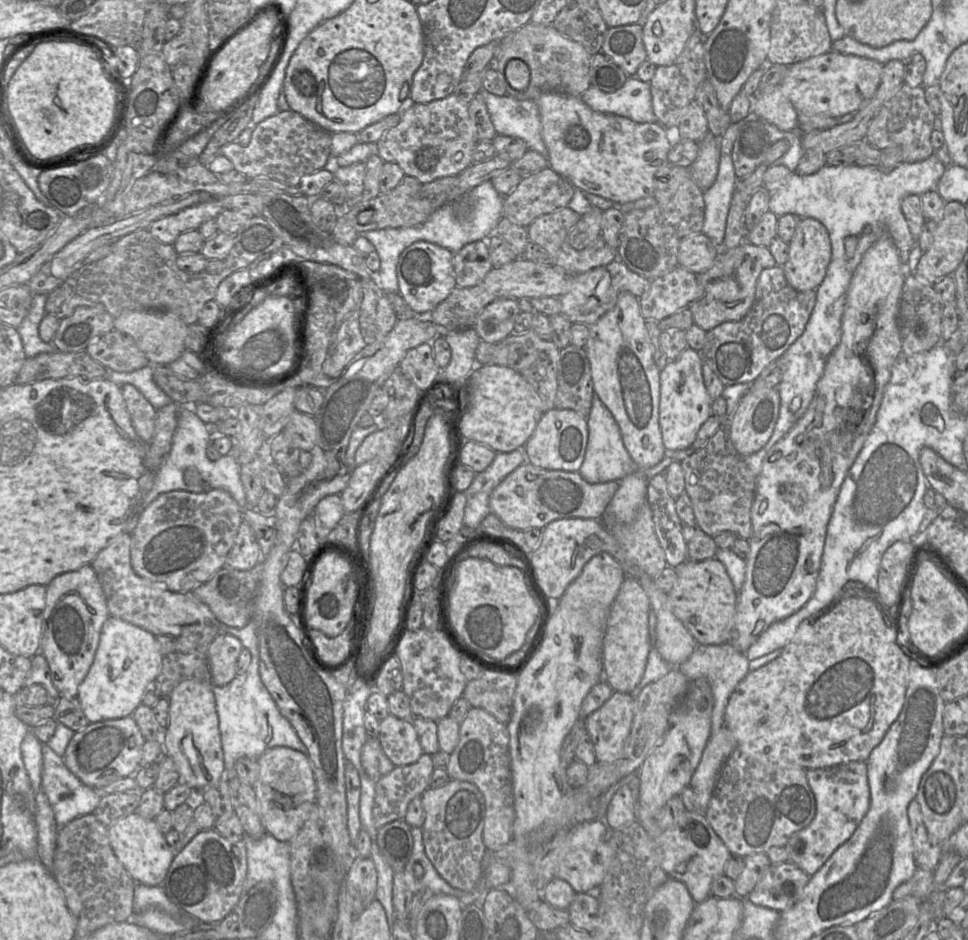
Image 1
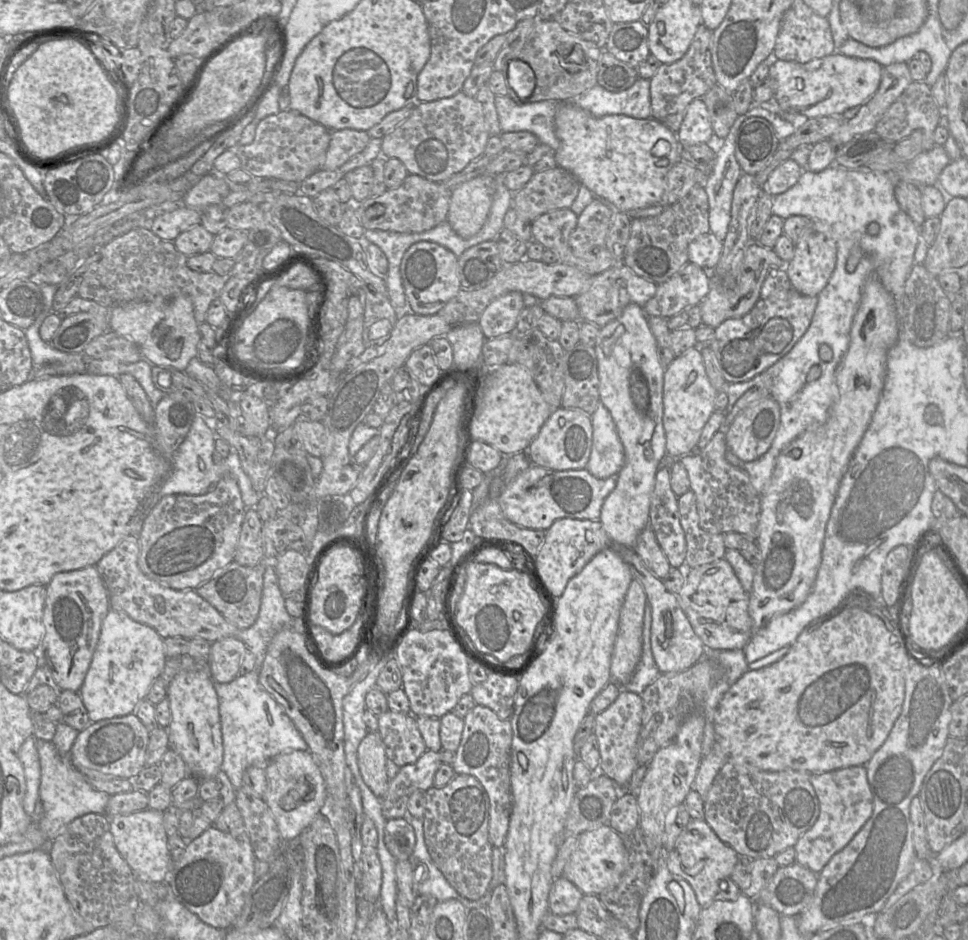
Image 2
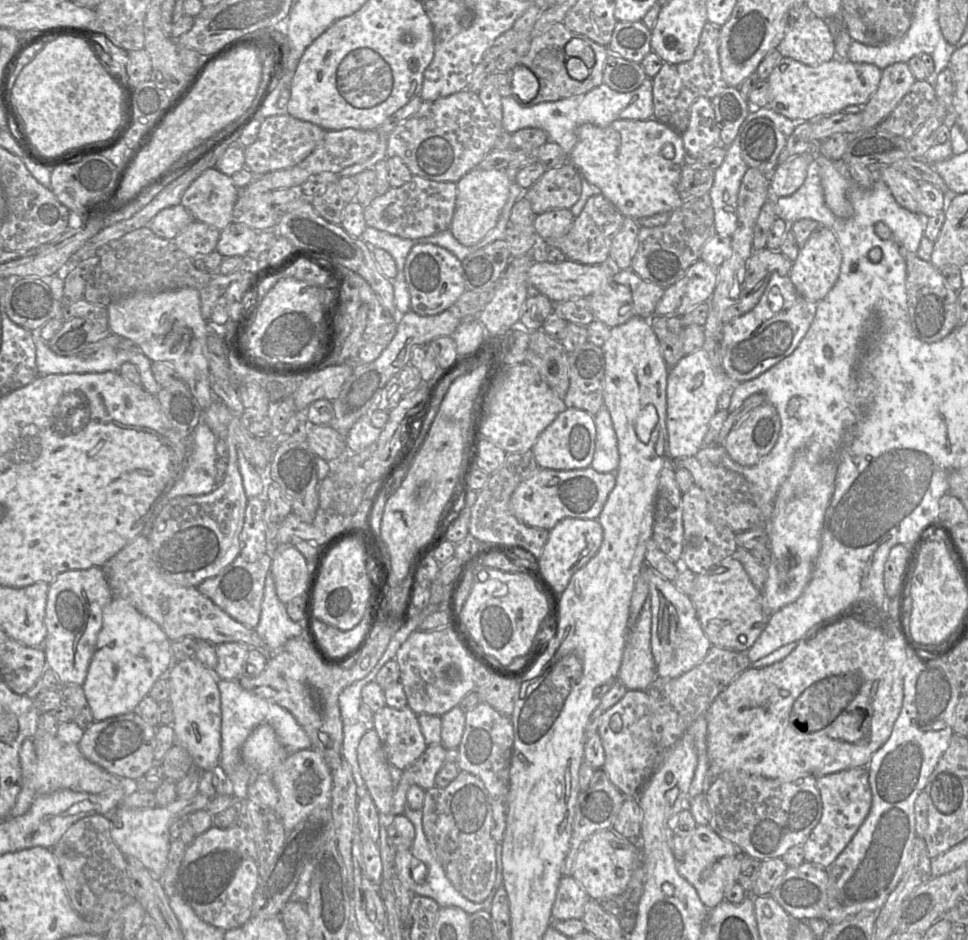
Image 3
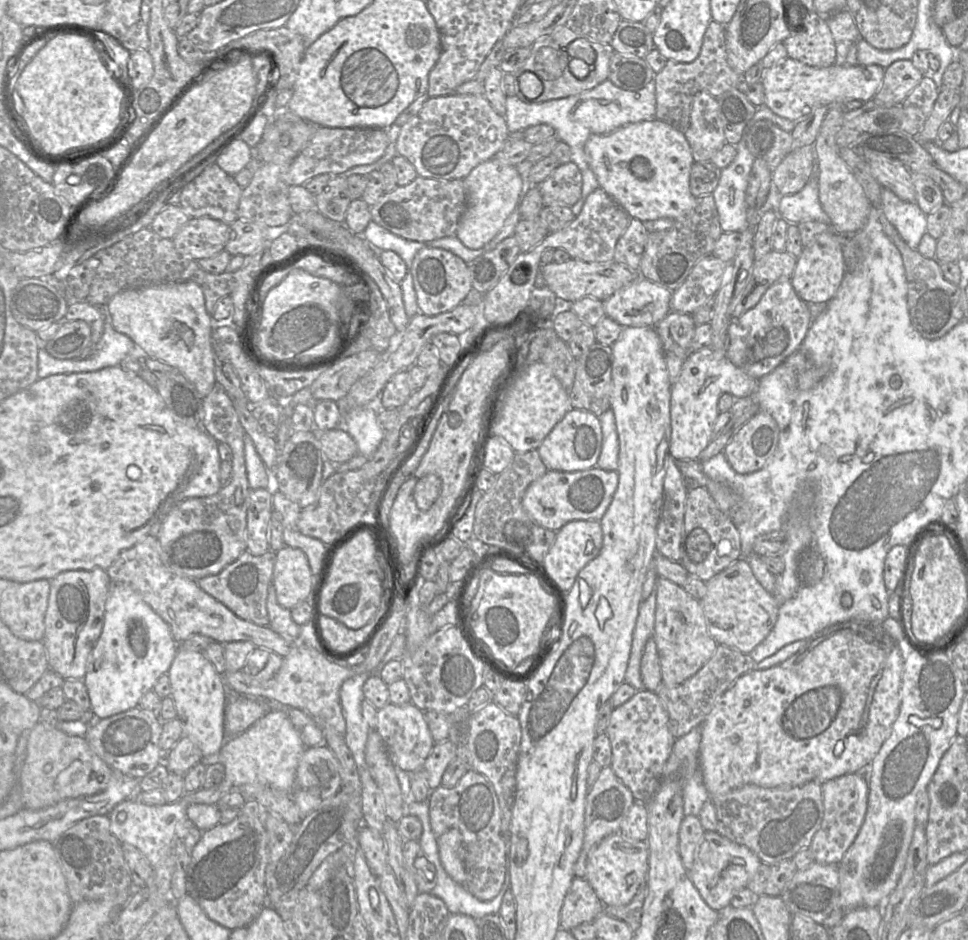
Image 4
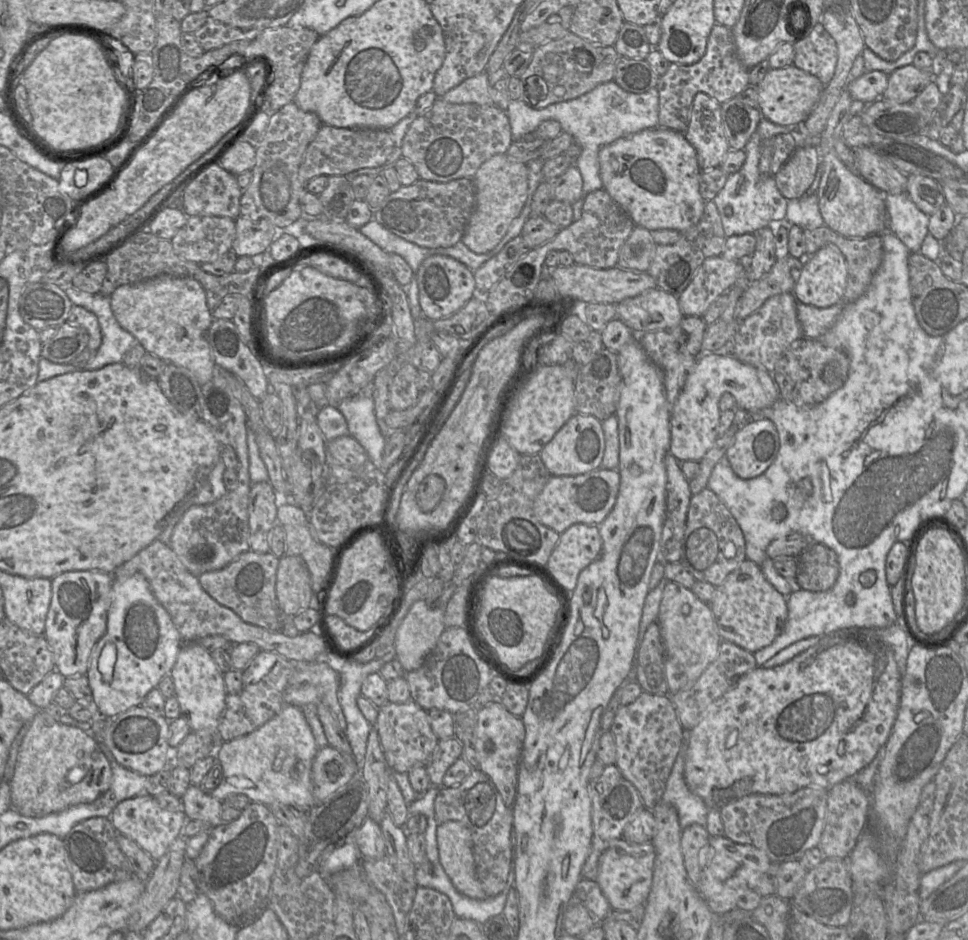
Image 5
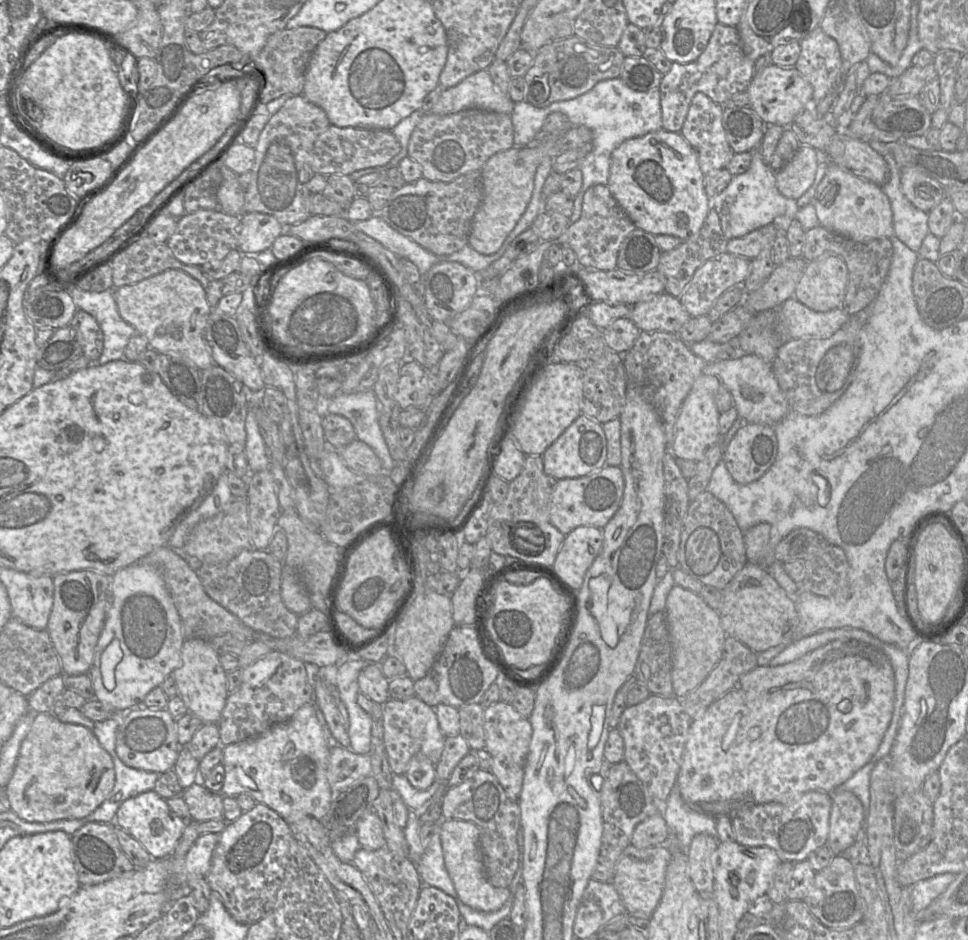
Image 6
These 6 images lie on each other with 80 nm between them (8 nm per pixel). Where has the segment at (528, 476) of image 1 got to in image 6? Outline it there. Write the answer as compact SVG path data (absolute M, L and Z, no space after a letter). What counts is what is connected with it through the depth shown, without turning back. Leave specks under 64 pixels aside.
M610 465L584 477L558 480L550 498L550 522L564 535L579 526L603 529L620 507L624 486L621 468Z

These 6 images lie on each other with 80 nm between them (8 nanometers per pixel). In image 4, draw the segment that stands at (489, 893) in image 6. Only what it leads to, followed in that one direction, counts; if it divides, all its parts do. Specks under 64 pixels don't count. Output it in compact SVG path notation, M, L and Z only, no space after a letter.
M451 828L437 838L441 864L448 875L458 884L466 880L464 843L461 832Z

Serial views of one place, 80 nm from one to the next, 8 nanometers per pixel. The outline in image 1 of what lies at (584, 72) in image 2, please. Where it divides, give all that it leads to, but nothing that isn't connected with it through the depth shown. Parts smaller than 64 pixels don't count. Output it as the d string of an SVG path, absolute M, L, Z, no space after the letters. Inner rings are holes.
M528 22L501 40L489 67L503 75L506 95L518 100L535 100L543 92L580 97L591 86L589 70L592 56L582 44L563 36L552 24L540 25ZM558 54L569 54L569 60L560 62ZM511 59L520 59L529 67L530 83L524 91L513 89L505 77L505 67Z

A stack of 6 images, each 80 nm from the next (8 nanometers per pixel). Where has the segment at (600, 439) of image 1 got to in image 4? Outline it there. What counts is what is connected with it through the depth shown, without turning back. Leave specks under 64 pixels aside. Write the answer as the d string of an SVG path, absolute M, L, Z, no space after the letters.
M609 409L598 418L602 429L602 448L596 467L617 471L619 441L614 413Z

